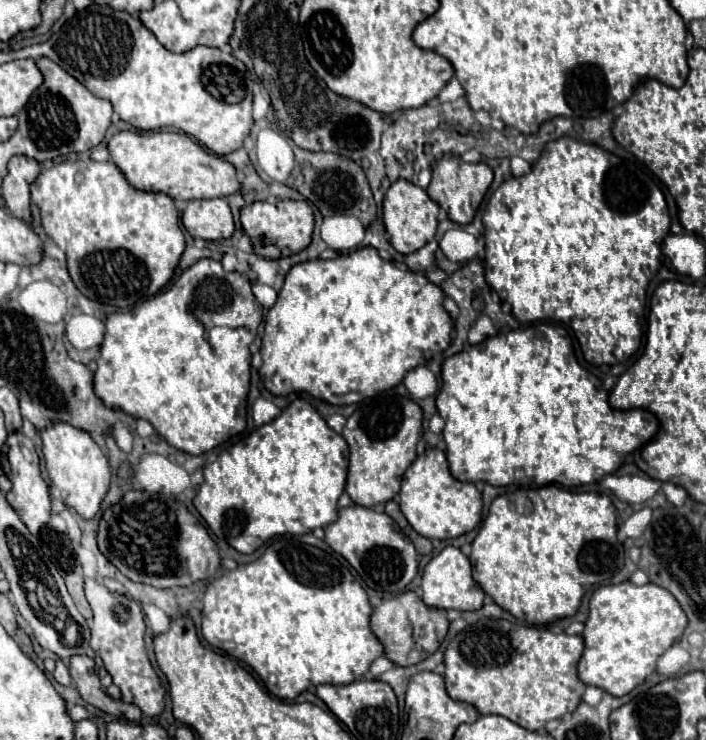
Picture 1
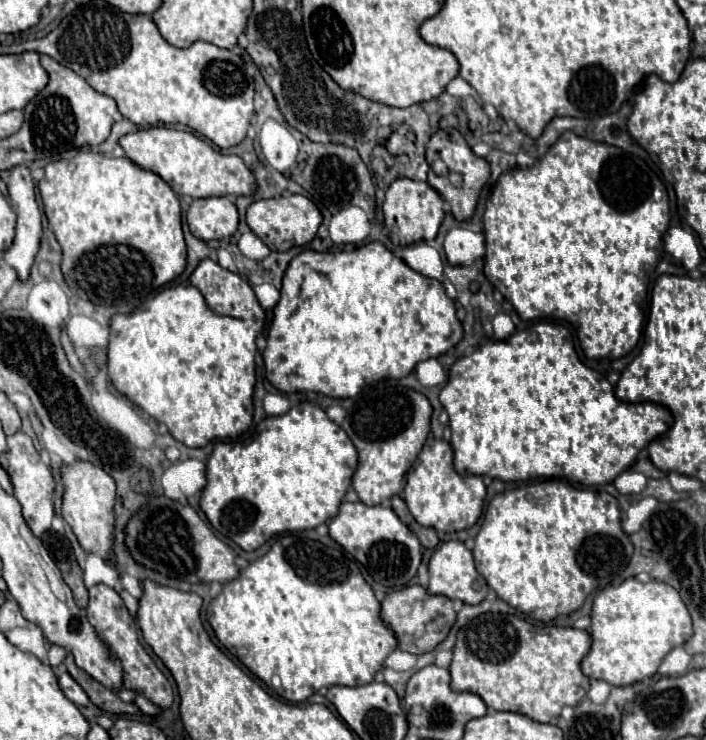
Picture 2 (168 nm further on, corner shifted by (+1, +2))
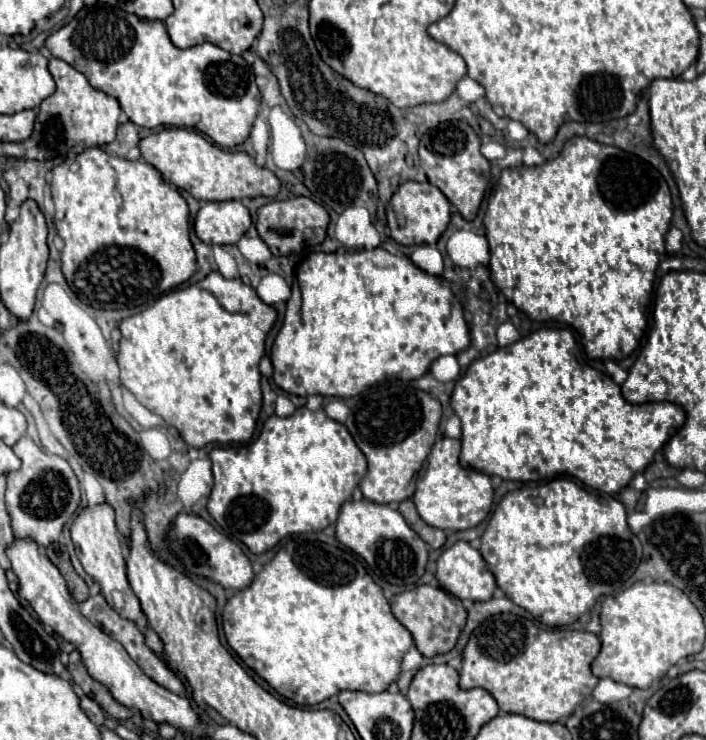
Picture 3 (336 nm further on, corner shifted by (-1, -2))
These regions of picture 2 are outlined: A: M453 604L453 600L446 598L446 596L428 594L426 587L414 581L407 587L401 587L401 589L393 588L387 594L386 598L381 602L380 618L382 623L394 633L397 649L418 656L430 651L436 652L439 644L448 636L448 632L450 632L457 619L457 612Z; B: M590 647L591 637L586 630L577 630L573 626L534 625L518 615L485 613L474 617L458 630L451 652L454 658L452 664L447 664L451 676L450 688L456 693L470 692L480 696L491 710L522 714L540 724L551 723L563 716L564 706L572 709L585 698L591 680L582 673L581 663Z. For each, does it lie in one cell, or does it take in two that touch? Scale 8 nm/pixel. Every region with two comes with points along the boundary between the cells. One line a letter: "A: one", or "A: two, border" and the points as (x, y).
A: one
B: one

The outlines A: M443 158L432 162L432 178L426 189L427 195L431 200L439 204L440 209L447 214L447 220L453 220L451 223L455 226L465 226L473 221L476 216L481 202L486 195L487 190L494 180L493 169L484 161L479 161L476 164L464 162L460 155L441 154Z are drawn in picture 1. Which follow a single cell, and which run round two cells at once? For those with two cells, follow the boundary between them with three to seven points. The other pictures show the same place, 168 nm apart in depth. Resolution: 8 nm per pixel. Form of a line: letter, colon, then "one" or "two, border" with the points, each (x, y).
A: one

